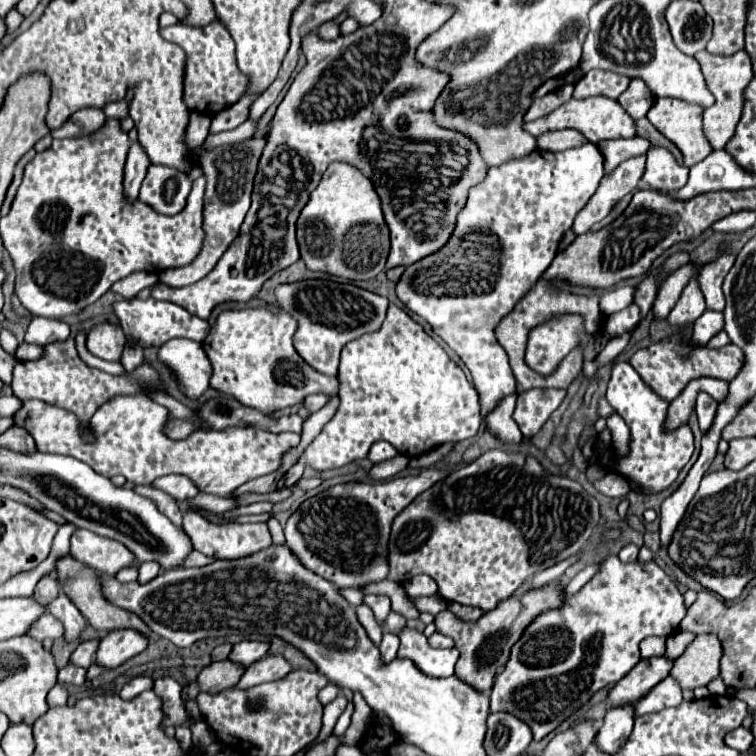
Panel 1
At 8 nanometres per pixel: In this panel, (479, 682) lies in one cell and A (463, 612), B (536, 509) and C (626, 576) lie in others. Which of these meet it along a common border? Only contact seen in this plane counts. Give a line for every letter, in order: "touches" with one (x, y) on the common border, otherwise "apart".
A: touches (464, 620)
B: touches (500, 603)
C: touches (519, 637)

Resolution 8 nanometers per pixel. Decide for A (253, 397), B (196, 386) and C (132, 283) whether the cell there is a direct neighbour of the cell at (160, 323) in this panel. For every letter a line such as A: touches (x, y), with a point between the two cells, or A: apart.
A: touches (206, 334)
B: touches (180, 337)
C: touches (128, 298)

